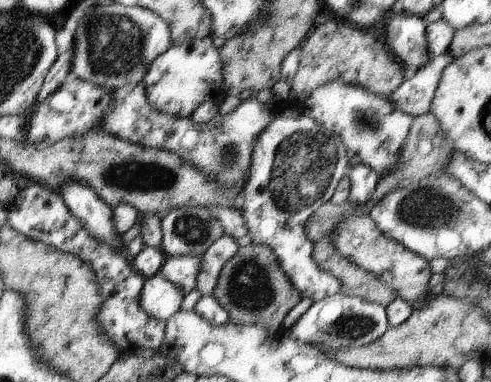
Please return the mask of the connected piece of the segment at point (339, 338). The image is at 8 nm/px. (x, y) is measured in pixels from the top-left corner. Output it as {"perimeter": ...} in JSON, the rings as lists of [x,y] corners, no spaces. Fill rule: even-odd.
{"perimeter":[[[340,292],[314,302],[289,329],[289,337],[300,344],[310,344],[326,356],[344,348],[358,348],[379,340],[388,330],[386,308],[378,302]]]}

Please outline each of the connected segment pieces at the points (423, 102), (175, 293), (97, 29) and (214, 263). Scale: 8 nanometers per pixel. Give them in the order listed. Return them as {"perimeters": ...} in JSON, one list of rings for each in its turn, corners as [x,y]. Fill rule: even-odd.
{"perimeters":[[[[451,52],[431,57],[426,66],[418,69],[412,78],[408,78],[403,87],[399,87],[390,97],[398,110],[410,114],[413,118],[428,115],[437,86],[448,64],[454,62]]],[[[162,274],[146,278],[142,294],[140,294],[140,308],[144,308],[152,318],[166,320],[181,310],[181,304],[186,294],[169,282]]],[[[88,4],[88,14],[74,30],[71,77],[94,82],[112,92],[128,83],[141,83],[148,68],[172,46],[172,30],[163,17],[142,6]]],[[[222,234],[202,255],[200,272],[197,276],[197,290],[202,295],[213,296],[224,264],[236,256],[239,248],[238,240],[235,237]]]]}

